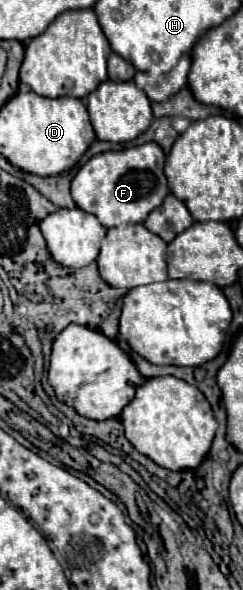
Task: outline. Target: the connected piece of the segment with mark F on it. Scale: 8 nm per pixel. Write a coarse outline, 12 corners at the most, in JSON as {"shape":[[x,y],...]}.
{"shape":[[156,142],[98,154],[72,180],[104,228],[142,224],[166,196]]}

